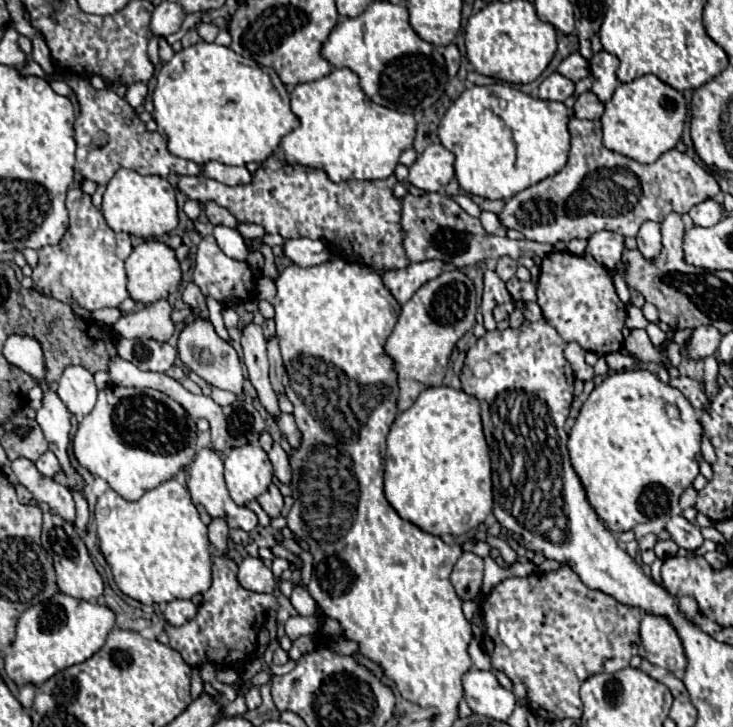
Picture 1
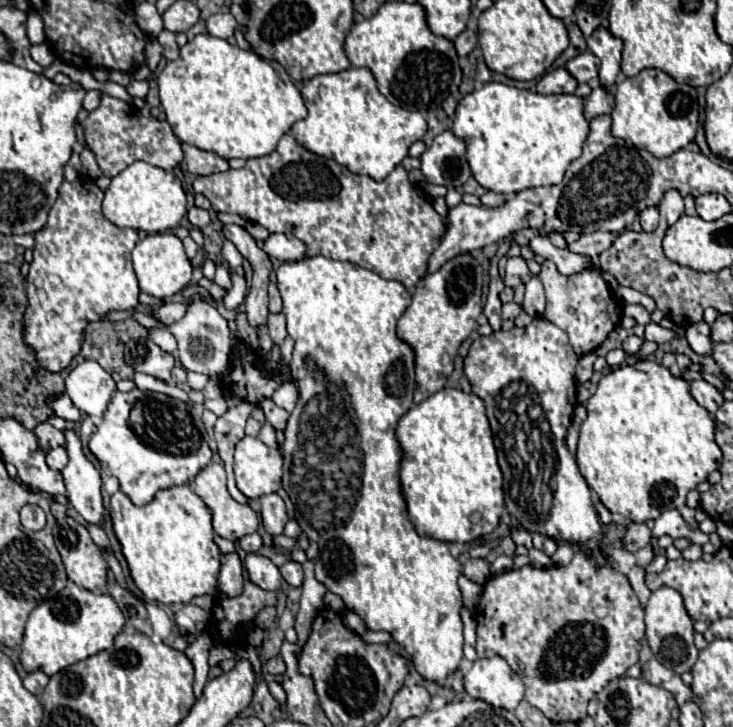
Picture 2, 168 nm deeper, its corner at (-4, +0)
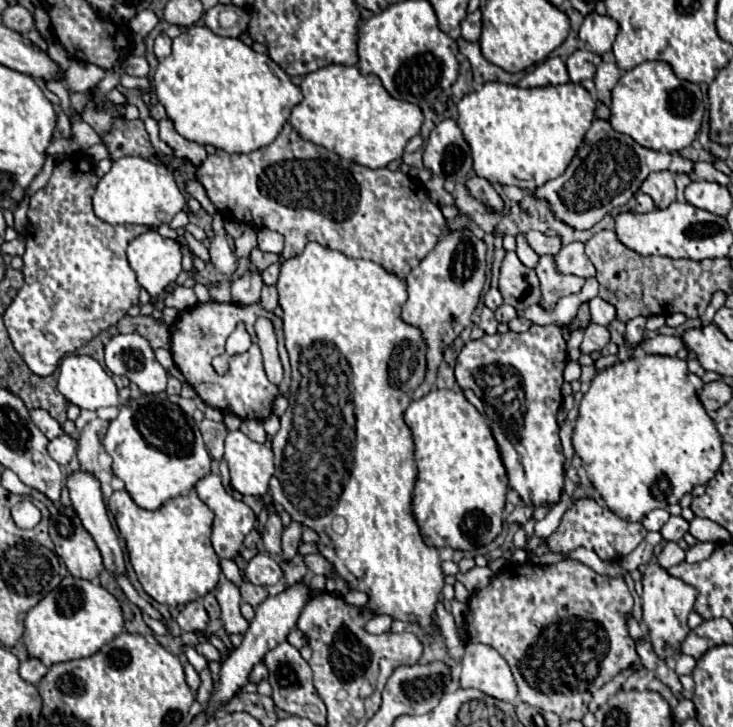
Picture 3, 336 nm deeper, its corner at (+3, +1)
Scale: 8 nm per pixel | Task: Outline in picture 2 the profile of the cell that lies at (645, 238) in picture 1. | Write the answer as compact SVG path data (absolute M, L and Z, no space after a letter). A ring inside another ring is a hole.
M647 208L647 210L643 210L643 212L639 214L639 222L641 222L643 232L655 230L655 226L659 224L659 212L657 212L657 208Z

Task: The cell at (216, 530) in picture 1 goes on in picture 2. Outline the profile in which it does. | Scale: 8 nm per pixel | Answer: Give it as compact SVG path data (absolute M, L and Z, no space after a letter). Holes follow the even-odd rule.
M237 552L223 554L221 558L221 576L219 576L219 592L227 596L237 596L243 590L243 564Z

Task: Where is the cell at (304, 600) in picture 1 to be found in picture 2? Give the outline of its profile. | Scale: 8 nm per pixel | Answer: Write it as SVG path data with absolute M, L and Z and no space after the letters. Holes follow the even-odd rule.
M289 560L281 566L281 576L285 578L285 582L289 586L297 586L297 588L303 586L303 568L301 568L301 564L297 564L293 560Z

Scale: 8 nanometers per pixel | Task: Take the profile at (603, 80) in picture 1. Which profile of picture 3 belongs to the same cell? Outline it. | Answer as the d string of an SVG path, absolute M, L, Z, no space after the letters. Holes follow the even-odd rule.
M596 11L588 13L580 27L580 39L586 41L596 55L604 55L606 51L612 49L616 33L618 33L616 19L608 15L598 15Z

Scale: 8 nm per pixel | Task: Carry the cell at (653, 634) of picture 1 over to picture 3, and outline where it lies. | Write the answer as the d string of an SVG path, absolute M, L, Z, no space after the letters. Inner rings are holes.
M648 563L644 571L644 595L642 595L642 609L644 609L644 625L650 631L650 643L656 651L656 655L664 661L676 661L680 657L680 645L684 637L688 635L688 613L694 607L696 601L696 589L692 585L680 581L678 577L672 577L662 565L658 563Z

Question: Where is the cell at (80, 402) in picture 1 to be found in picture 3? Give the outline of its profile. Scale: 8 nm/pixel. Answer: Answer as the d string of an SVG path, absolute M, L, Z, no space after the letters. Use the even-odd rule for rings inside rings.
M66 355L62 359L58 391L80 409L96 411L100 407L120 405L114 379L88 355Z

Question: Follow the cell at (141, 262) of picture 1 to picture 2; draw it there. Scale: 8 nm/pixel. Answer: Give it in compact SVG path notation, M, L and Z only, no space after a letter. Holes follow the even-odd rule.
M149 234L133 248L133 270L141 292L159 300L169 300L189 284L193 268L183 250L183 242L175 234Z

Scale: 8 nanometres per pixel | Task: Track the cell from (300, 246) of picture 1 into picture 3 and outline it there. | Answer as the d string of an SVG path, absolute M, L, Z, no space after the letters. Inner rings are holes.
M258 229L258 249L268 253L282 253L282 247L284 237L280 237L280 233L270 229Z

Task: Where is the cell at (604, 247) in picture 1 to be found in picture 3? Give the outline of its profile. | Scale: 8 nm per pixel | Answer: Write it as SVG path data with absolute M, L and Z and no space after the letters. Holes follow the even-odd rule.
M528 231L528 243L538 255L556 255L560 251L560 237L548 237L540 231Z

